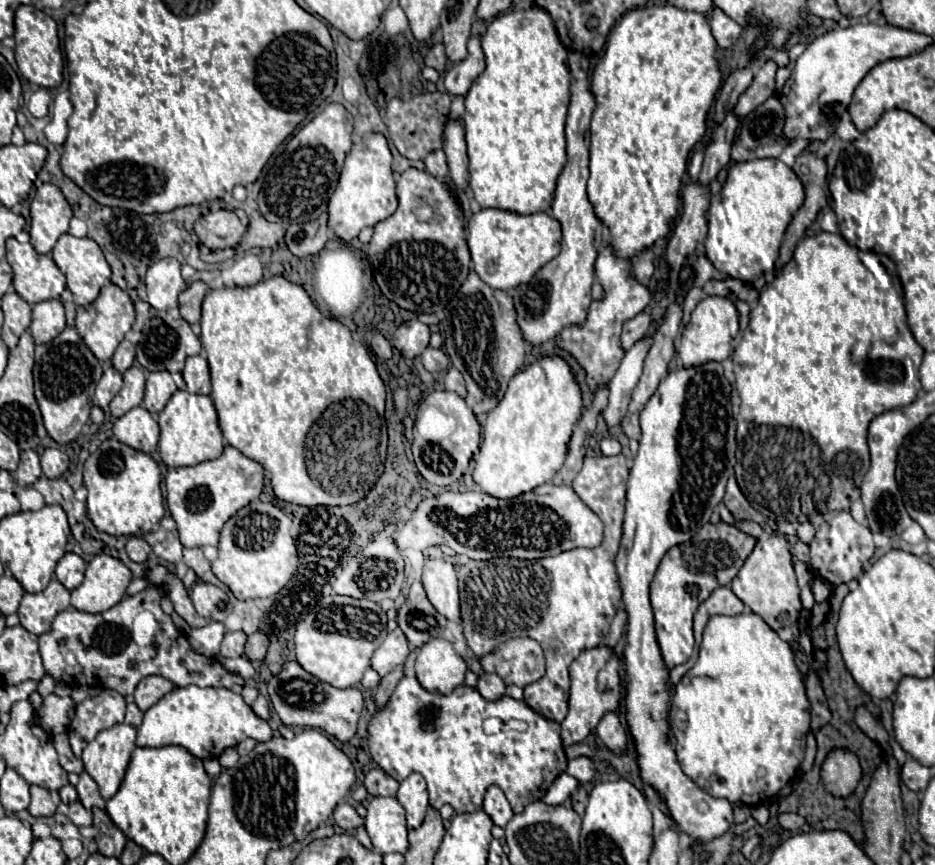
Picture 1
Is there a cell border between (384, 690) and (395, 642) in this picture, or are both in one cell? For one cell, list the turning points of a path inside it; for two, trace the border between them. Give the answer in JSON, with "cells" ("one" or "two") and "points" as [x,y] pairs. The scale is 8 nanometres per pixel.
{"cells":"two","points":[[381,678],[385,677],[388,673],[390,673],[390,671],[393,671],[398,665],[406,664]]}

